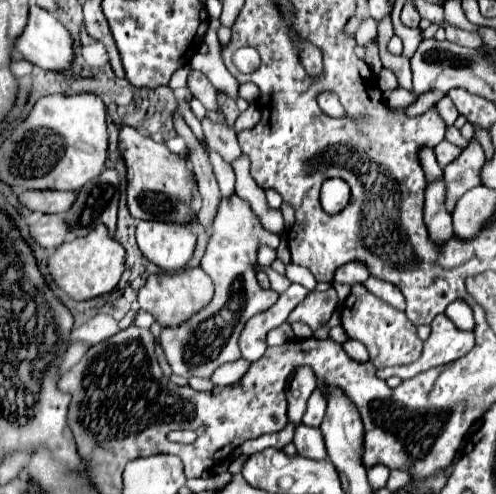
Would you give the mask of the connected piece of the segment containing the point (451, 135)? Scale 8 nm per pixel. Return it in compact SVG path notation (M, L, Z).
M454 125L446 128L445 139L461 148L465 148L469 143L469 141L461 135L460 130L454 127Z

